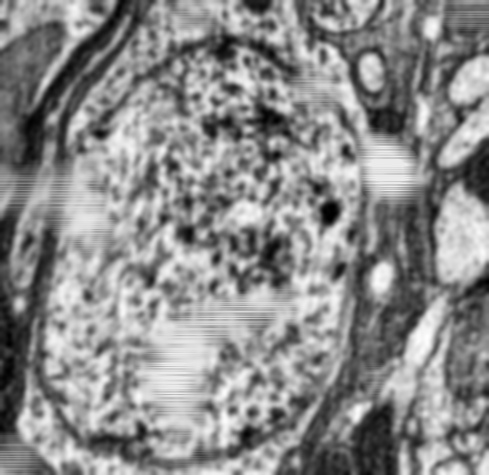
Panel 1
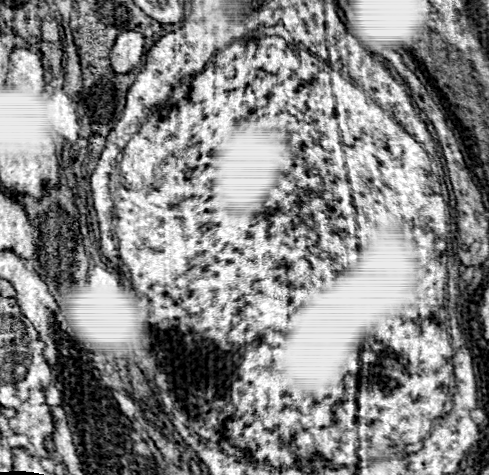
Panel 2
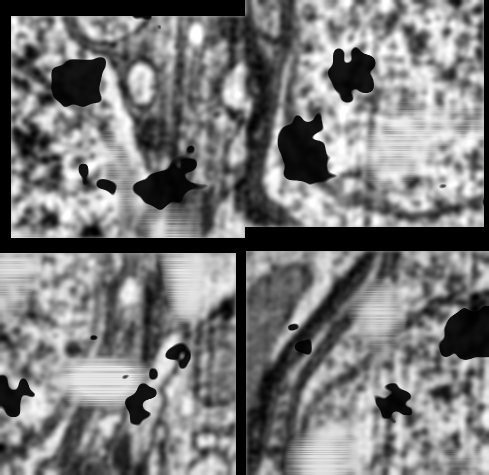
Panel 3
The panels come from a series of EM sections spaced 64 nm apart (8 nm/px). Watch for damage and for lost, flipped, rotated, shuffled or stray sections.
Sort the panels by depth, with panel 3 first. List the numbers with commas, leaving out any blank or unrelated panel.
3, 1, 2

